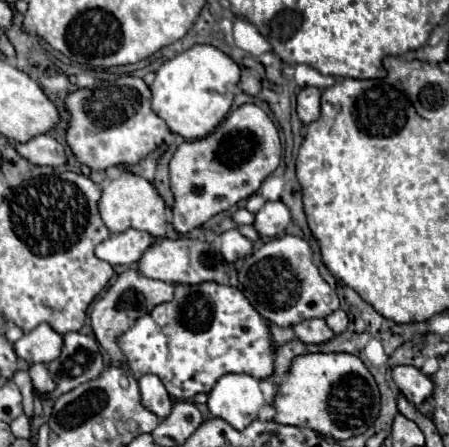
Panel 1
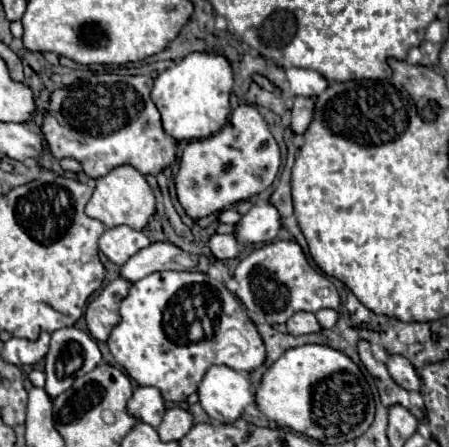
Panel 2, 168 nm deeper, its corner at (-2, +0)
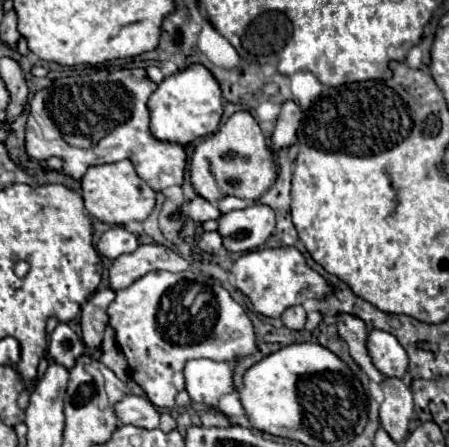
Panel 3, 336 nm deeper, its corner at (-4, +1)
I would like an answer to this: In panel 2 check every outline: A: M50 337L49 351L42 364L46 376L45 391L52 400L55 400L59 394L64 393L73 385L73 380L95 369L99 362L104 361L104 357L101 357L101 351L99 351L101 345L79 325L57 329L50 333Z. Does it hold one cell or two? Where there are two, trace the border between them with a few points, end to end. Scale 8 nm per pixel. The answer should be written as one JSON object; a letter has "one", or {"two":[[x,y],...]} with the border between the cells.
{"A":"one"}

